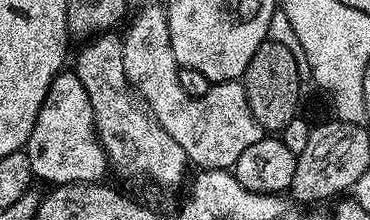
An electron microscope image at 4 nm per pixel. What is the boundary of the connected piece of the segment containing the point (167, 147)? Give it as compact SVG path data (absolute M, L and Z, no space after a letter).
M102 33L92 36L77 55L75 74L87 89L91 101L91 113L97 130L97 140L105 150L110 168L129 179L150 179L161 187L177 187L184 184L185 170L191 167L183 145L161 125L149 111L145 100L129 84L127 73L123 73L122 36L117 33Z

